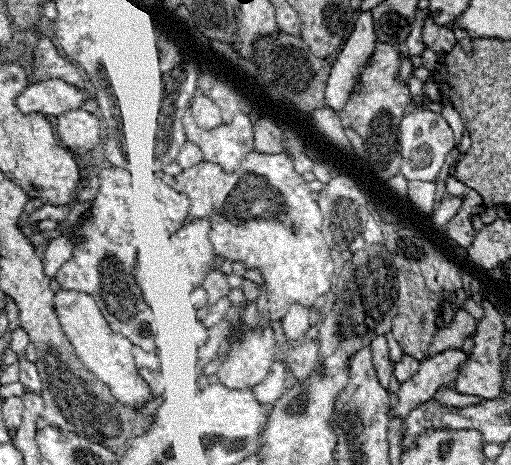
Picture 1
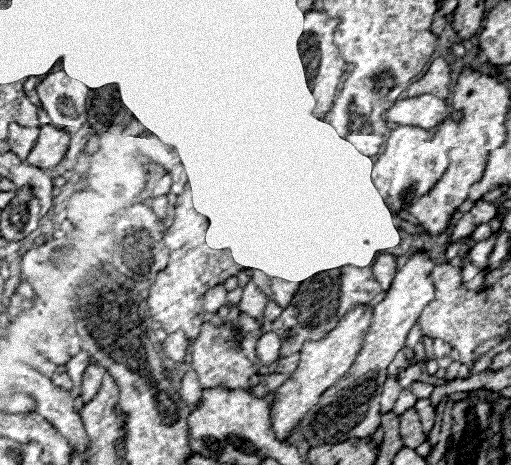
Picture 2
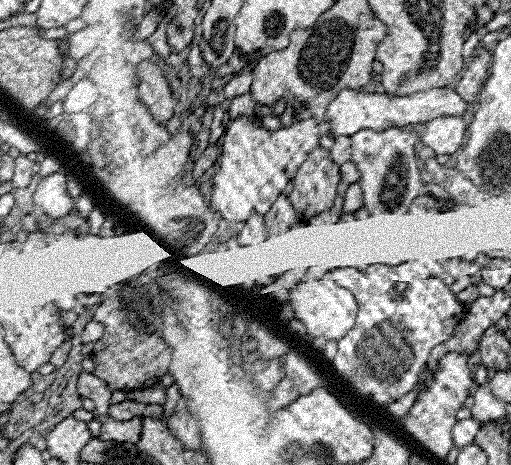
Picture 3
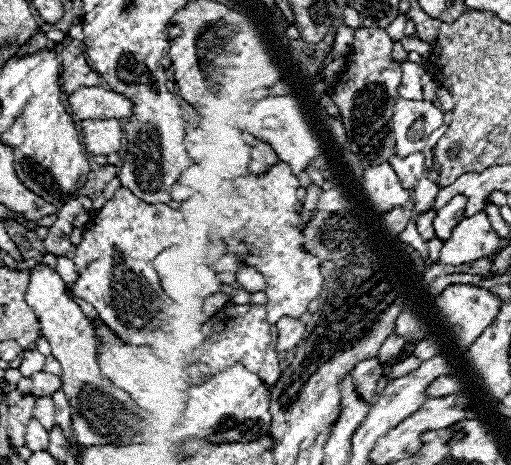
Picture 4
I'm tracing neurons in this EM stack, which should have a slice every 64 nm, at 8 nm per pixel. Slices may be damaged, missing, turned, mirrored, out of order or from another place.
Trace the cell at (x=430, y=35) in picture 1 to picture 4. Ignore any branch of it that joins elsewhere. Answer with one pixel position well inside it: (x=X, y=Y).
(x=429, y=28)

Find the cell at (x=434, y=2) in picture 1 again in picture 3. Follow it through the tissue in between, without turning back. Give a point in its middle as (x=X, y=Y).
(x=62, y=2)

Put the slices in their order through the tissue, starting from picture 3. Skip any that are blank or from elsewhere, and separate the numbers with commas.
3, 4, 2, 1

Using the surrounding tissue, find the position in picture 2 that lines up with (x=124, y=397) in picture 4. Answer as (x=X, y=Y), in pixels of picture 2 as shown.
(x=329, y=395)

